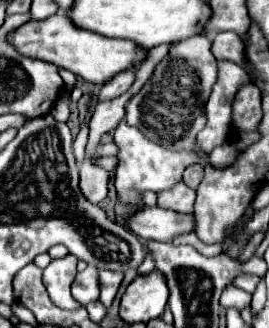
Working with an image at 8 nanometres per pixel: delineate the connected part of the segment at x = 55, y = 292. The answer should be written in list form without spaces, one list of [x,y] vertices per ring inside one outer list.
[[[66,255],[64,259],[52,259],[44,269],[44,287],[50,299],[62,309],[80,309],[82,305],[70,295],[70,285],[76,277],[76,259]]]

